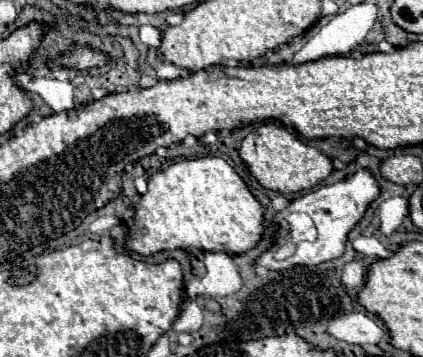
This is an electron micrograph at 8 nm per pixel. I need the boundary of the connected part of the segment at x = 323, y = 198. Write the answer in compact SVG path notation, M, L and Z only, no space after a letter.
M357 168L353 176L347 176L335 184L321 186L317 190L311 190L311 192L295 198L289 204L287 212L305 212L305 214L292 213L287 217L288 228L291 231L290 238L286 239L284 245L276 248L274 256L273 250L267 250L257 260L257 264L265 266L269 270L283 270L283 268L289 268L295 264L317 266L321 262L339 258L345 252L345 242L347 242L349 230L363 218L367 206L379 196L379 192L381 192L381 188L379 188L379 182L375 180L373 172L367 168Z

